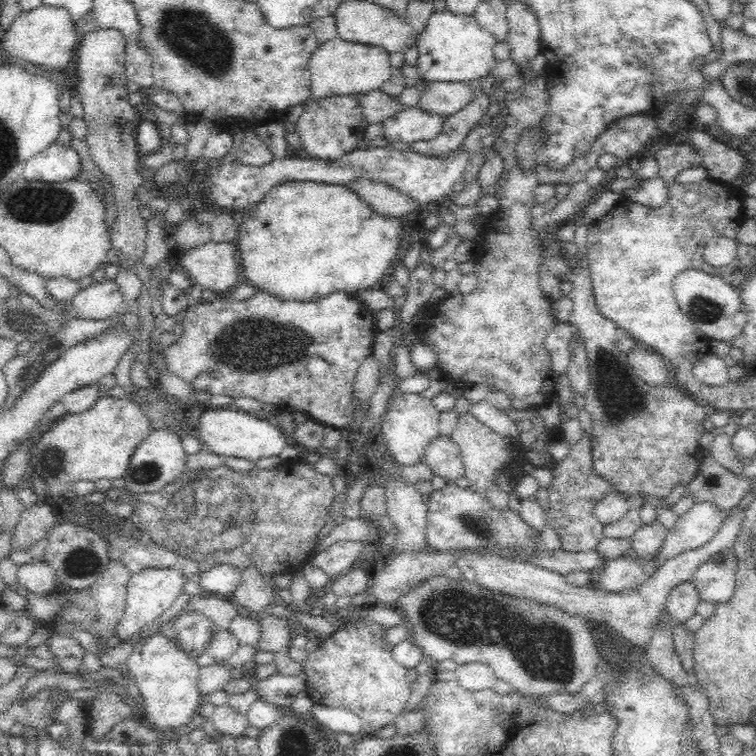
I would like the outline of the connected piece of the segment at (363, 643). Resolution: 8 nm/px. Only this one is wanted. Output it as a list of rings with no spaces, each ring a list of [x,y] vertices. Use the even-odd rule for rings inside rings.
[[[368,620],[350,623],[320,641],[302,663],[305,692],[310,699],[315,704],[346,708],[356,714],[362,722],[361,737],[373,736],[382,728],[395,725],[410,698],[407,670],[396,662],[392,648],[385,642],[388,629],[390,626]]]

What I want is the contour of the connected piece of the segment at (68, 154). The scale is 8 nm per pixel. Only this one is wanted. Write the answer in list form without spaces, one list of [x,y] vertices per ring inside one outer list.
[[[71,142],[52,143],[46,150],[32,158],[23,172],[23,179],[26,181],[45,184],[82,182],[82,176],[81,160]]]

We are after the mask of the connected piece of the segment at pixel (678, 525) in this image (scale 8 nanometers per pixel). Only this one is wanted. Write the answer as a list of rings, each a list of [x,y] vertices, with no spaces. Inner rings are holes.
[[[697,501],[681,517],[678,516],[674,526],[667,530],[665,538],[660,548],[658,548],[658,552],[652,558],[641,558],[634,551],[629,551],[626,554],[622,554],[622,556],[616,557],[626,557],[626,559],[636,561],[640,565],[640,569],[650,576],[654,574],[654,571],[664,566],[667,560],[672,560],[687,550],[696,550],[697,548],[703,547],[707,542],[710,542],[712,537],[718,532],[726,513],[726,511],[716,506],[714,502]]]

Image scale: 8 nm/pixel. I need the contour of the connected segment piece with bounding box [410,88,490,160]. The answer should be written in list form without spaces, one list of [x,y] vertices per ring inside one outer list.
[[[478,88],[477,95],[466,108],[447,116],[443,132],[438,137],[431,141],[412,143],[410,150],[435,160],[448,160],[450,155],[458,151],[462,153],[468,133],[483,121],[488,121],[486,115],[488,106],[490,106],[488,98]]]

